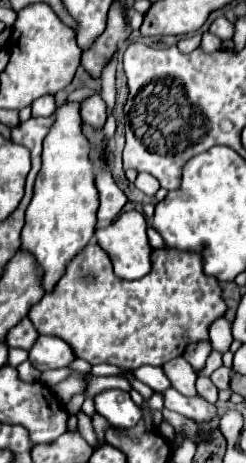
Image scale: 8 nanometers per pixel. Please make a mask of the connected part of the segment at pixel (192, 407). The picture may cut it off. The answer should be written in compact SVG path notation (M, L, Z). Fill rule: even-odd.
M174 387L164 391L164 407L168 407L170 411L176 411L188 419L194 419L198 423L210 423L212 419L218 417L216 405L208 403L200 395L186 397L186 395L178 393Z

